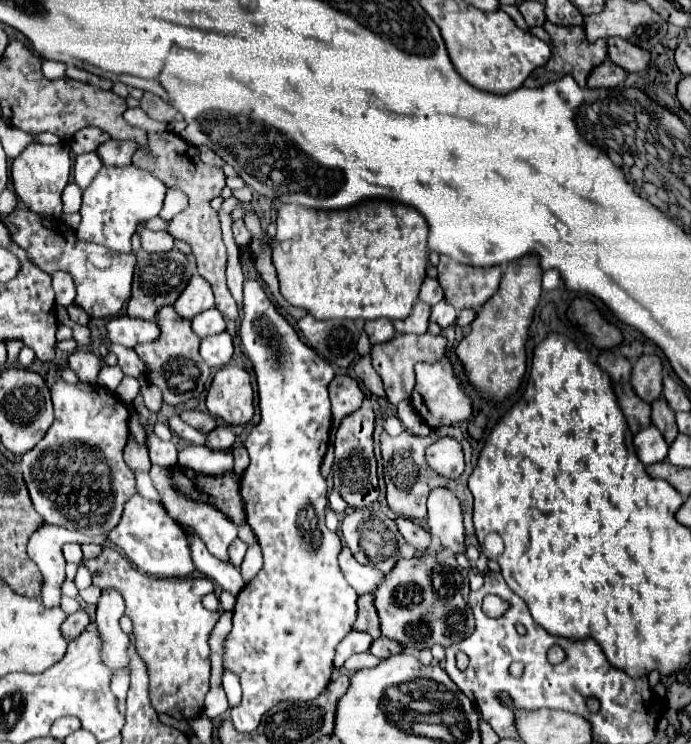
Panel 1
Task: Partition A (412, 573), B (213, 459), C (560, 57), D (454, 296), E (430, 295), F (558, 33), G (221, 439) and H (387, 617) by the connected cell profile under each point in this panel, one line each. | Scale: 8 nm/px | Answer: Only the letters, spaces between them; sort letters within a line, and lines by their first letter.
A H
B
C F
D
E
G

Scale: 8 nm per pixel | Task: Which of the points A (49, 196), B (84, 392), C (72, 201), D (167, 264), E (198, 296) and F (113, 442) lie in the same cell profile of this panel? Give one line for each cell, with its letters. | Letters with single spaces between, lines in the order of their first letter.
A
B F
C
D
E

